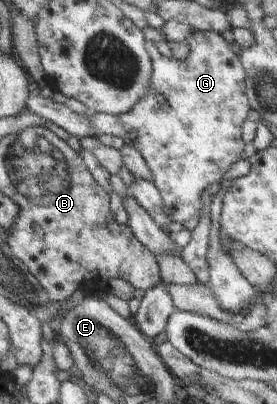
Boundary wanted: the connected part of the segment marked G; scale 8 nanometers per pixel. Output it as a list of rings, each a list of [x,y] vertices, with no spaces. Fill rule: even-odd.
[[[195,29],[195,32],[189,32],[183,42],[187,45],[188,55],[178,60],[163,56],[154,41],[147,41],[147,50],[150,50],[154,62],[149,94],[125,114],[92,113],[89,122],[97,136],[118,136],[124,144],[131,144],[141,152],[151,168],[155,186],[161,192],[163,204],[167,208],[165,212],[169,212],[173,222],[183,224],[183,228],[190,231],[201,218],[199,196],[205,186],[213,180],[219,180],[233,162],[244,158],[245,144],[237,144],[237,128],[247,118],[250,106],[245,93],[246,71],[243,70],[242,59],[229,50],[229,43],[220,34]]]

